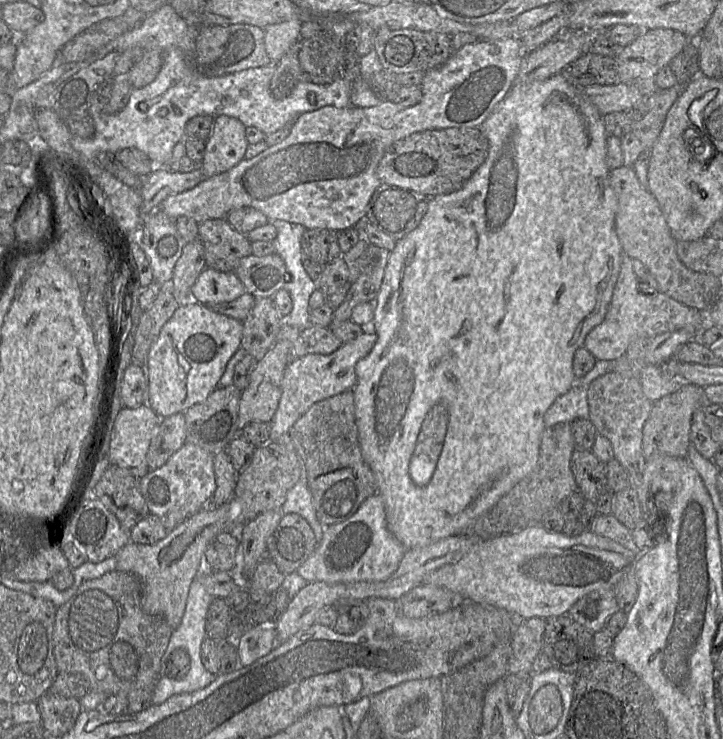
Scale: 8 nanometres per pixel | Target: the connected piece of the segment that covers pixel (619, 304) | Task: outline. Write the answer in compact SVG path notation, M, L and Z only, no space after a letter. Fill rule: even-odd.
M622 251L619 274L605 317L585 337L583 347L596 360L620 358L624 355L628 345L640 337L653 338L659 334L682 328L697 330L699 334L706 326L706 312L681 304L660 291L652 294L640 293L637 289L637 276L633 271L631 260Z

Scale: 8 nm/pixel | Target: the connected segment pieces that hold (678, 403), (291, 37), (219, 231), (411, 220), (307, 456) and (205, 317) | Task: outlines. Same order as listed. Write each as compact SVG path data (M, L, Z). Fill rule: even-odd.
M683 383L681 387L652 403L650 414L643 427L642 451L645 460L659 455L686 458L690 445L690 428L693 412L703 407L704 388Z
M290 20L263 28L265 49L272 62L279 61L299 41L302 22Z
M226 218L199 222L198 239L203 245L206 267L216 271L234 272L240 259L251 254L246 234L236 231Z
M381 183L367 205L365 219L397 242L419 225L430 198L433 197Z
M353 390L343 392L314 404L288 433L288 438L301 458L306 470L306 480L314 500L317 518L324 528L350 519L361 504L377 493L375 475L362 456L355 422Z
M191 300L180 303L162 326L147 359L149 406L160 417L184 413L204 401L216 388L226 364L240 348L242 321L214 311L211 306Z

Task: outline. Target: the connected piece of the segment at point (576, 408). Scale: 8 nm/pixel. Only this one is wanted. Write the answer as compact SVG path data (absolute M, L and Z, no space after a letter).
M574 385L567 393L559 396L544 415L545 427L559 423L571 423L576 419L589 419L587 389Z

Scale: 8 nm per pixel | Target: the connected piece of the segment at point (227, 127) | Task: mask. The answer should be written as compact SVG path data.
M227 115L215 117L212 132L205 142L205 153L200 165L203 177L228 171L238 164L249 145L246 126L237 118Z

